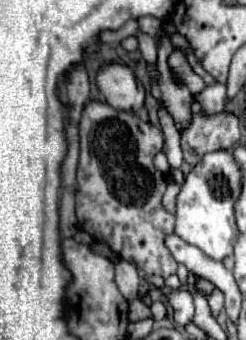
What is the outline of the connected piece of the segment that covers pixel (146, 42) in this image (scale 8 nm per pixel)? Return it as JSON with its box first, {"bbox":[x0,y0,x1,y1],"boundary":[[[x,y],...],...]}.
{"bbox":[135,31,157,73],"boundary":[[[137,31],[135,37],[137,37],[137,41],[139,41],[139,51],[141,51],[141,55],[143,55],[145,61],[149,63],[149,73],[153,73],[153,63],[155,63],[155,57],[157,57],[157,45],[155,45],[155,41],[153,41],[149,35],[145,35],[143,31]]]}

